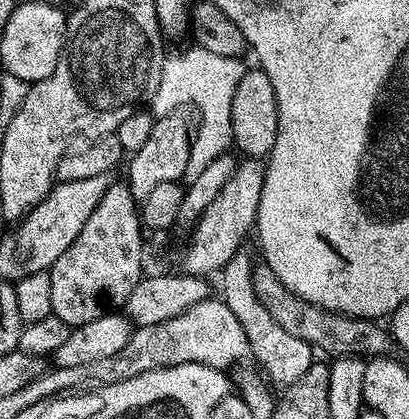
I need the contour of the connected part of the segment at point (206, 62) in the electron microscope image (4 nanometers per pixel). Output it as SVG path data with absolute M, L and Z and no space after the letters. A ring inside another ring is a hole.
M198 45L190 46L166 56L159 87L149 102L149 111L156 118L172 116L185 105L193 105L199 113L199 125L194 128L190 140L187 168L183 175L187 183L199 179L200 172L204 172L213 159L230 150L233 142L232 100L235 99L235 90L247 68L240 58L212 54Z

